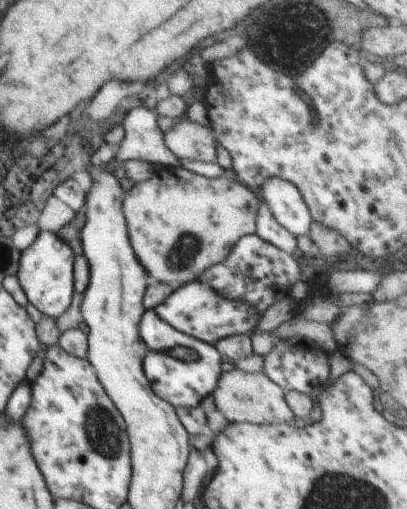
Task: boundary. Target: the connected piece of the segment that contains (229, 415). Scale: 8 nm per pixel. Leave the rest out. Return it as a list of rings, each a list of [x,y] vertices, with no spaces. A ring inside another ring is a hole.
[[[234,368],[221,372],[218,387],[213,391],[216,407],[231,424],[282,424],[292,425],[295,415],[285,400],[285,390],[274,383],[264,372],[246,372]]]

